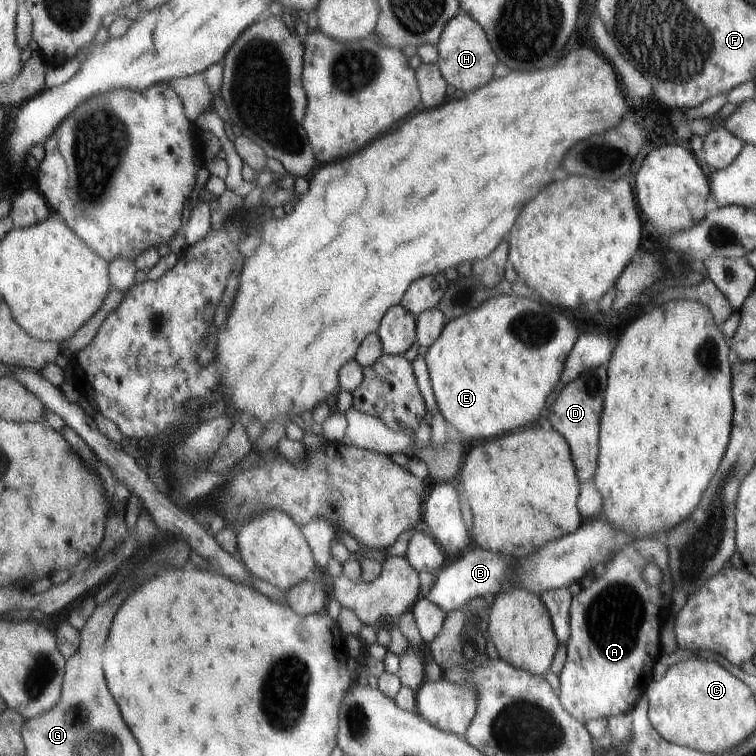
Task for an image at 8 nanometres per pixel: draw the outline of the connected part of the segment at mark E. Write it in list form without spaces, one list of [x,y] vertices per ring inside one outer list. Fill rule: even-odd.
[[[514,293],[511,295],[497,294],[490,300],[487,300],[480,308],[457,318],[456,320],[449,321],[446,330],[442,336],[429,348],[427,354],[427,361],[432,377],[432,386],[437,398],[437,402],[443,416],[446,418],[450,427],[458,430],[460,433],[466,435],[472,440],[486,440],[486,438],[496,438],[513,433],[528,426],[533,426],[538,422],[538,419],[546,411],[546,404],[548,403],[548,396],[558,388],[561,376],[564,374],[565,362],[569,356],[569,352],[576,346],[578,328],[574,326],[574,322],[570,318],[566,318],[564,314],[560,314],[558,310],[544,306],[544,304],[536,302],[533,297],[522,298],[516,296]]]

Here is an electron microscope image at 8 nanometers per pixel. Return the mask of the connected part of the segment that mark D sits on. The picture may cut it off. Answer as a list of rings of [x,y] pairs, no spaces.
[[[606,366],[589,369],[572,383],[560,390],[560,394],[548,410],[548,420],[569,444],[572,462],[578,480],[592,483],[599,452],[599,422],[603,411],[605,388],[607,387]]]

